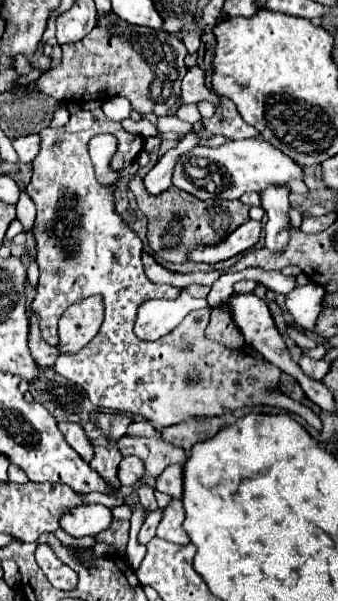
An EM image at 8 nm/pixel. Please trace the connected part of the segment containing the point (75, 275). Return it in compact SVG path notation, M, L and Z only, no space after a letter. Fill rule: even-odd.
M102 109L94 111L78 111L70 115L70 121L62 129L44 129L40 133L40 153L34 159L34 173L30 183L26 185L28 195L36 203L38 217L32 229L34 241L36 241L36 263L40 269L40 285L36 289L36 297L30 303L30 311L38 317L38 327L42 333L42 339L48 345L58 345L58 321L62 313L92 295L102 295L104 299L104 321L100 325L100 331L94 335L94 339L82 347L76 355L64 355L56 361L54 369L78 383L90 397L92 405L106 407L114 411L126 411L140 415L148 419L156 427L174 425L178 421L184 421L186 417L208 417L208 415L222 415L228 411L234 411L244 405L272 405L272 407L297 413L308 425L312 425L316 431L322 431L322 422L318 415L301 402L294 401L292 397L280 395L280 393L268 393L270 387L278 385L280 369L266 361L258 351L254 349L240 349L230 351L222 347L220 343L214 343L210 339L204 339L204 329L208 325L210 309L192 311L172 333L160 337L158 341L142 341L134 335L134 323L136 313L142 303L148 299L176 299L182 289L172 285L158 285L152 283L142 269L142 241L140 237L130 229L130 225L114 211L114 191L116 183L112 185L100 185L94 177L94 169L88 157L88 141L90 137L98 133L112 133L118 137L118 153L114 155L114 163L110 165L112 171L126 169L142 151L144 139L140 135L130 135L122 129L120 123L110 121ZM192 339L190 349L182 349L184 341Z

